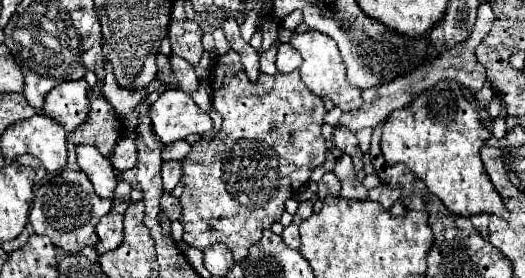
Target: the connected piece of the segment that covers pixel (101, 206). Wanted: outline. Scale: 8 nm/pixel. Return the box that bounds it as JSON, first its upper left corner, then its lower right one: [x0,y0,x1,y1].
[29,170,113,252]

